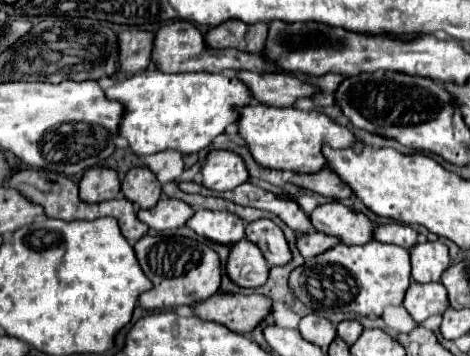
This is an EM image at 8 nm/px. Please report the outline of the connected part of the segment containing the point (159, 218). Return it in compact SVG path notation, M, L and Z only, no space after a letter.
M160 199L154 207L140 209L136 215L148 227L156 231L164 231L164 229L182 227L188 221L188 217L192 217L192 213L194 209L180 199Z

